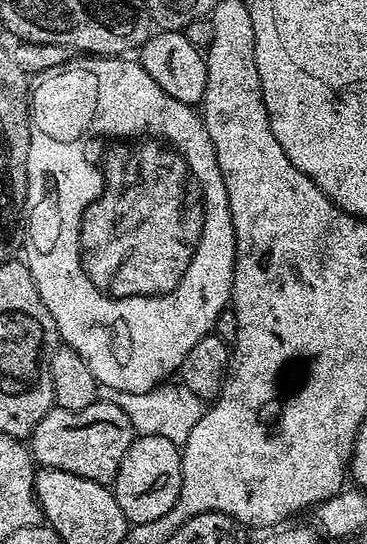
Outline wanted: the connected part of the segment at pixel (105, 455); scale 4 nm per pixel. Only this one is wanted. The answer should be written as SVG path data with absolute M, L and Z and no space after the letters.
M97 399L86 410L62 410L55 406L50 409L31 434L30 451L41 469L62 470L66 474L78 474L78 478L90 478L90 482L111 485L133 439L132 423L124 411Z

